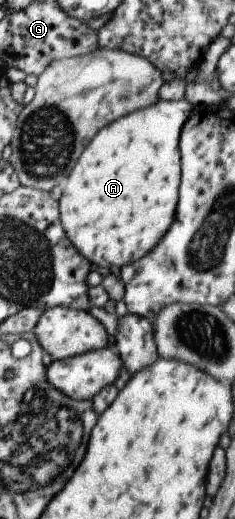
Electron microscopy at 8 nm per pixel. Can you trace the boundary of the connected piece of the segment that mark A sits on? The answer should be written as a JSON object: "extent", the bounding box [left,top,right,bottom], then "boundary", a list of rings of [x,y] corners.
{"extent":[58,98,197,268],"boundary":[[[184,98],[178,101],[161,101],[157,100],[151,106],[133,111],[128,115],[115,119],[113,122],[103,126],[87,144],[87,148],[81,152],[77,164],[73,165],[71,172],[67,175],[66,182],[62,189],[62,196],[58,200],[58,217],[60,220],[63,234],[69,239],[74,249],[79,255],[85,257],[90,264],[97,268],[111,268],[117,266],[121,268],[123,265],[132,263],[151,252],[155,245],[163,238],[167,229],[171,226],[175,216],[175,207],[178,199],[178,184],[180,183],[180,154],[178,149],[179,135],[183,123],[189,118],[191,112],[197,109]]]}

